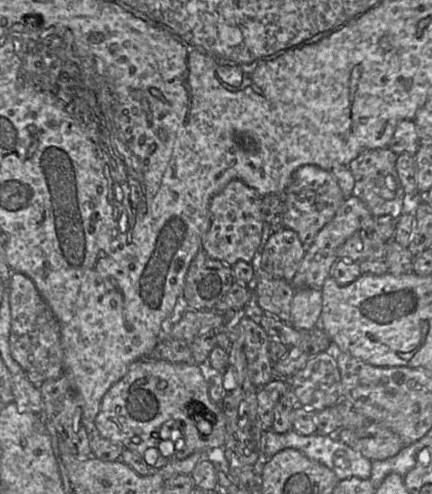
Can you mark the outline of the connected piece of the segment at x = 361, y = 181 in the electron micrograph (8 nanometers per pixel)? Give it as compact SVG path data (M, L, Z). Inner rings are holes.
M382 147L364 150L348 164L355 178L353 195L365 203L375 218L390 215L398 219L403 213L406 193L396 169L397 157L389 147Z

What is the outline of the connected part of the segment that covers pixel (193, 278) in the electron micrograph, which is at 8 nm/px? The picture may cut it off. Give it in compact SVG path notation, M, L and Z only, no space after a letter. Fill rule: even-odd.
M200 248L185 278L183 297L187 309L214 310L234 281L233 266L211 259Z

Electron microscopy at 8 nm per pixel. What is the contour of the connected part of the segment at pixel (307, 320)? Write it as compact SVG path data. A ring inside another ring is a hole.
M297 289L291 302L290 323L295 328L310 330L318 323L321 311L322 289Z

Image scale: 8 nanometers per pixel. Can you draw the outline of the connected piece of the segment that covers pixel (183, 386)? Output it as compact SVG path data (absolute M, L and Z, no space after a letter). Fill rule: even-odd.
M141 358L132 362L126 374L105 393L93 429L101 437L136 452L156 471L170 461L183 460L195 452L223 448L225 425L221 405L211 400L207 380L198 364ZM201 417L209 419L211 432L208 434L201 433L196 426ZM176 427L182 431L177 433L181 441L173 455L164 455L160 442L171 437Z

